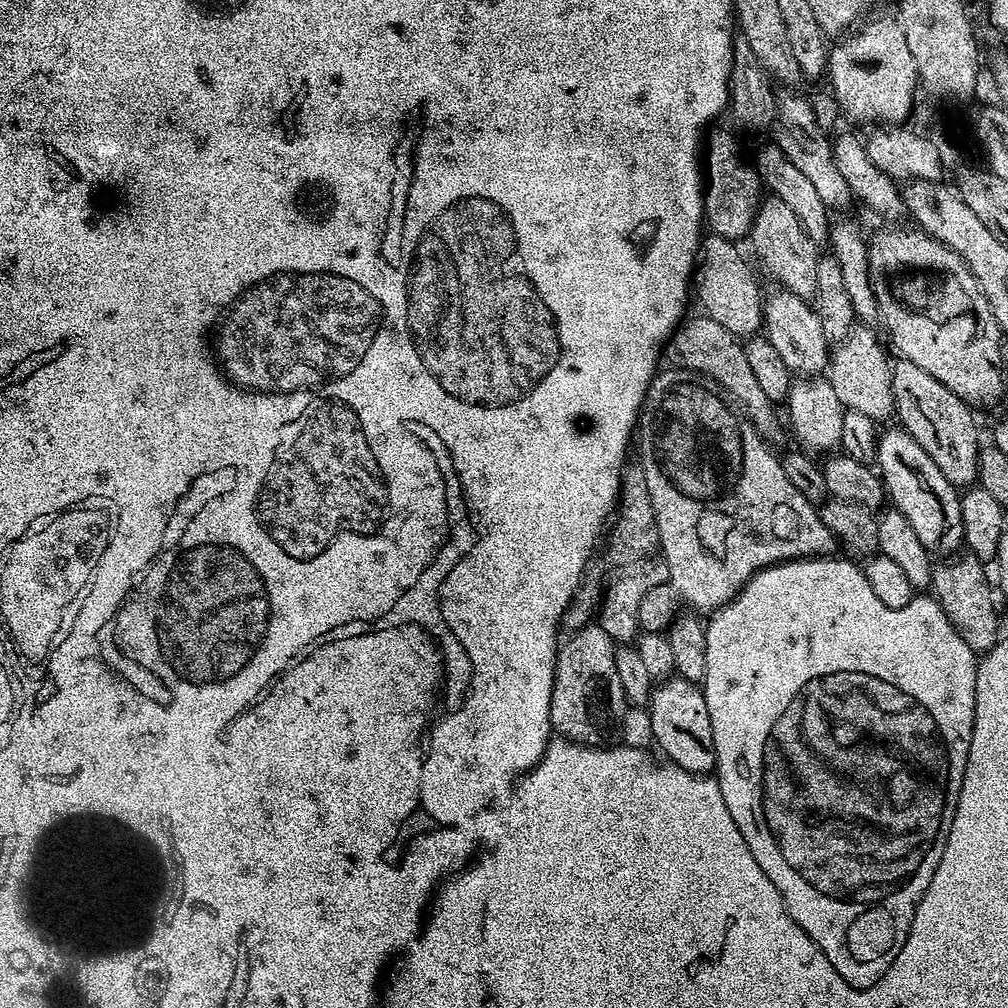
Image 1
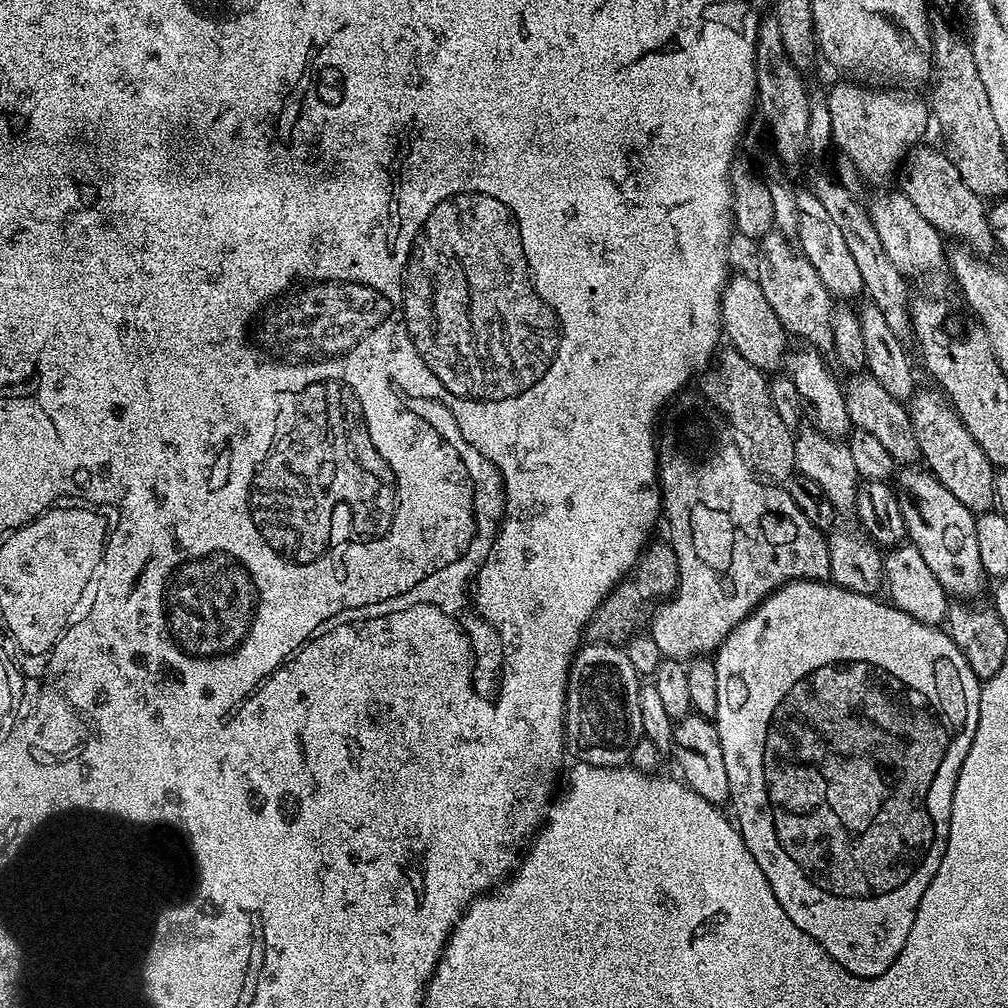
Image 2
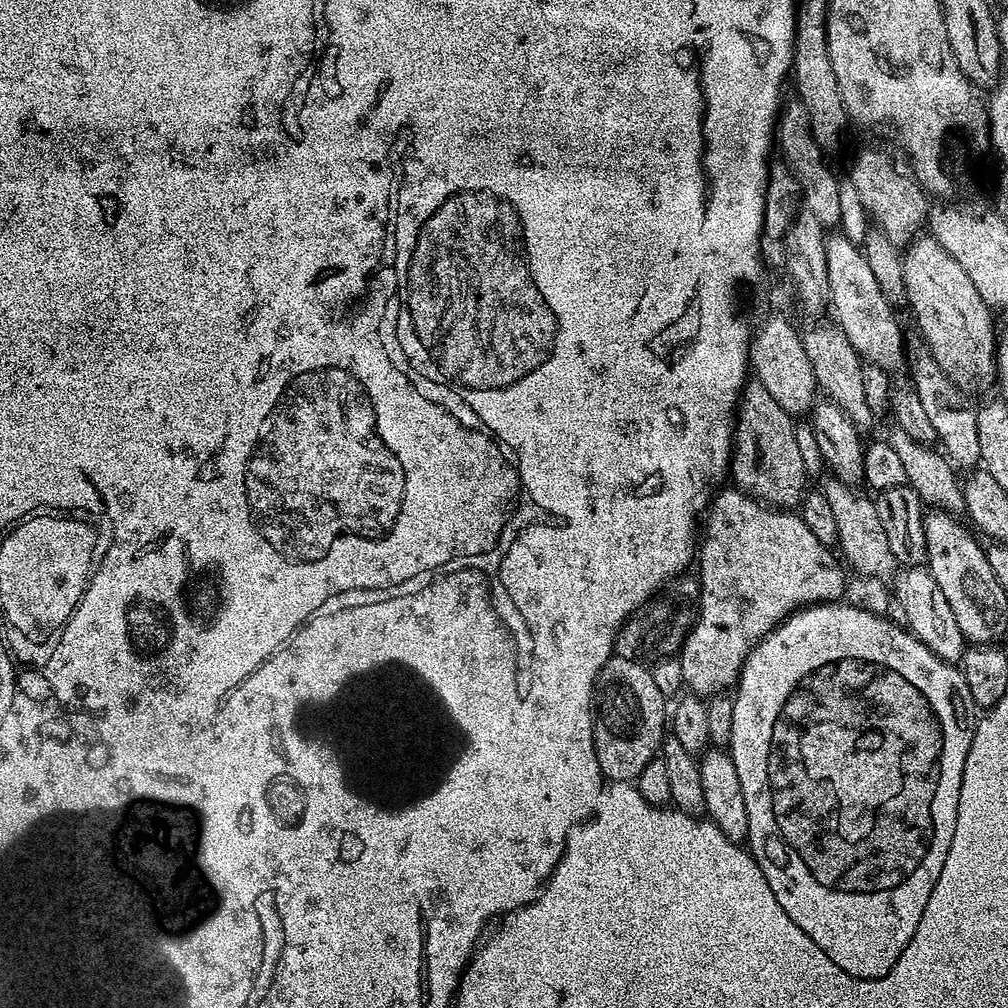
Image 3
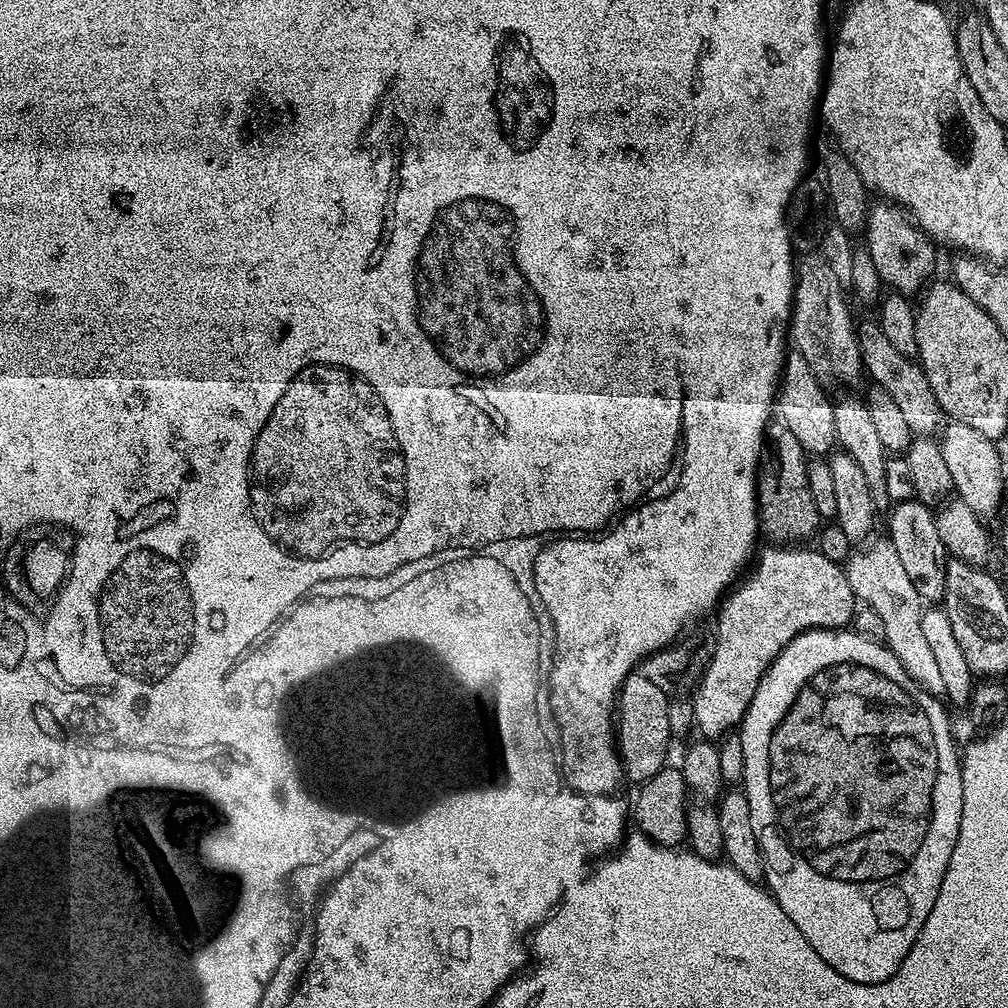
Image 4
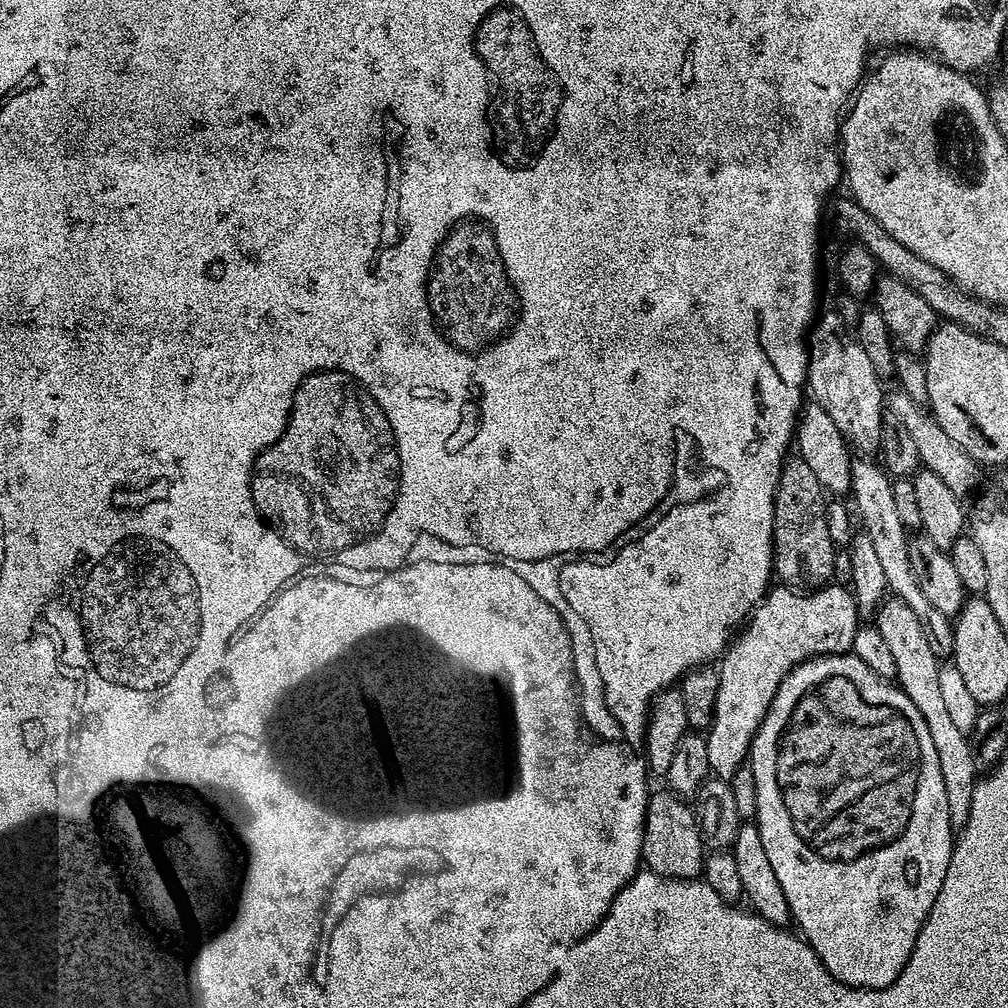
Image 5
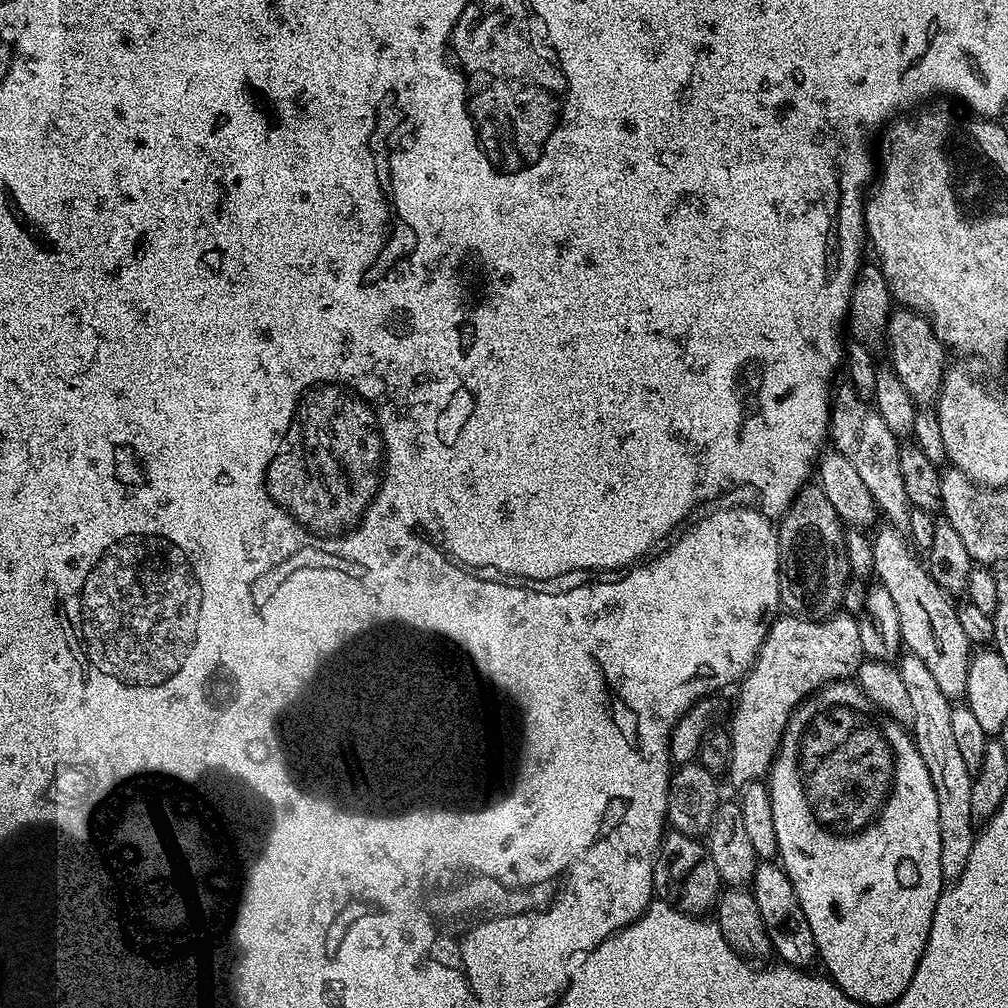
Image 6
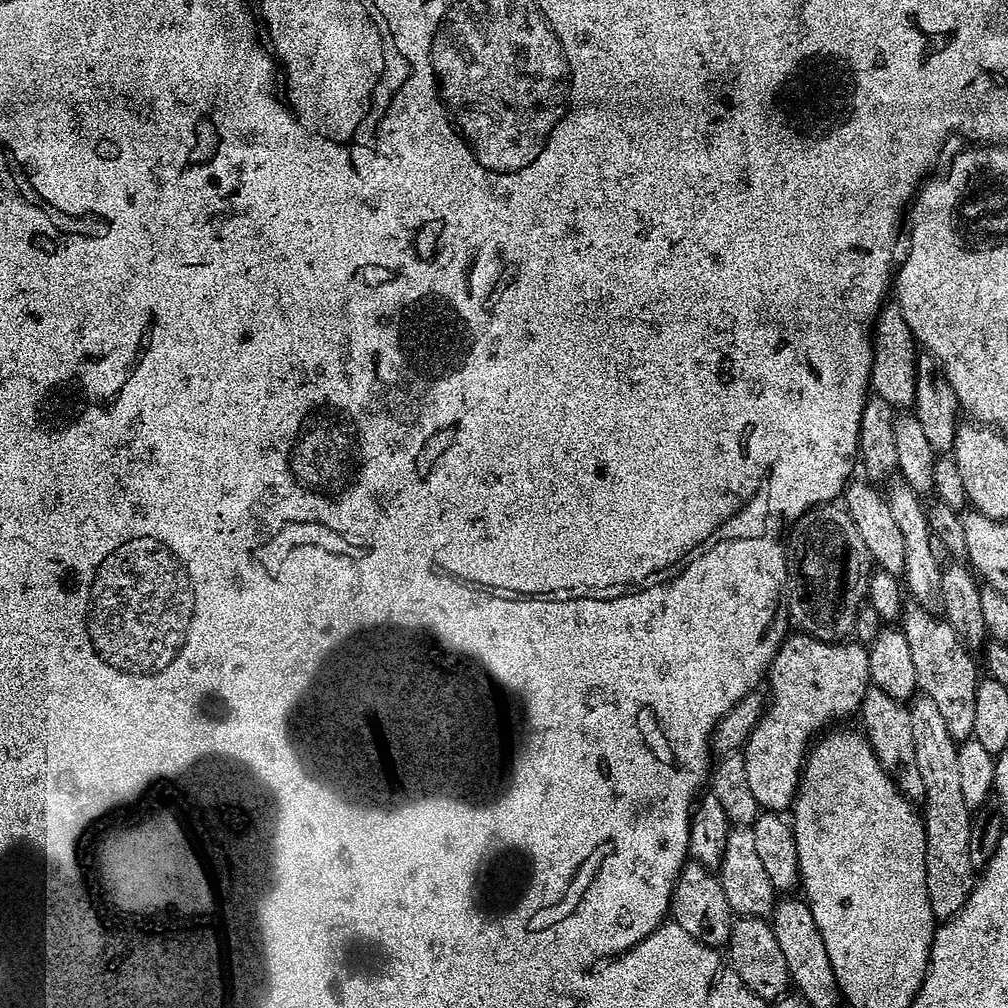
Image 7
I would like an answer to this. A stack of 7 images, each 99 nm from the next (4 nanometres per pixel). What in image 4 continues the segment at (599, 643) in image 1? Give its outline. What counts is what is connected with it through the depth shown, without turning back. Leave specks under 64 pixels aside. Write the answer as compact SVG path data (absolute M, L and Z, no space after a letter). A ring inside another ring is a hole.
M633 674L625 678L616 698L614 709L614 735L620 754L624 775L633 785L645 784L658 770L666 767L668 740L673 739L670 730L669 693L654 686L649 679Z

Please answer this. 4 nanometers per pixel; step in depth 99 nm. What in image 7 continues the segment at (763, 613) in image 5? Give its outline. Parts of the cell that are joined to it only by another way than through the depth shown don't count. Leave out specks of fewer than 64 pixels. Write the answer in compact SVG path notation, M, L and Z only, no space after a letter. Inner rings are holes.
M789 635L781 643L772 659L766 673L766 685L772 691L772 698L770 694L760 720L742 749L750 794L754 794L761 809L770 812L783 813L791 809L800 786L804 758L814 737L835 725L832 724L835 720L844 720L851 712L852 715L859 713L862 698L870 687L865 645L795 635Z

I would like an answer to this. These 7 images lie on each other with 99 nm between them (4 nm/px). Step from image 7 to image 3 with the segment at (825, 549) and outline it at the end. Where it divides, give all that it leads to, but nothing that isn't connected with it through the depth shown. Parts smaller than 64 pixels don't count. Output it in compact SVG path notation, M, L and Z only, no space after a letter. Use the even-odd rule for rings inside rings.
M755 378L749 379L744 385L744 391L740 397L740 403L734 417L734 443L732 446L732 459L730 461L730 476L735 487L742 492L759 500L761 504L781 510L792 510L799 505L806 495L804 483L809 483L810 477L804 472L801 451L798 450L795 438L794 417L774 398L770 398L770 390L762 386L762 382Z

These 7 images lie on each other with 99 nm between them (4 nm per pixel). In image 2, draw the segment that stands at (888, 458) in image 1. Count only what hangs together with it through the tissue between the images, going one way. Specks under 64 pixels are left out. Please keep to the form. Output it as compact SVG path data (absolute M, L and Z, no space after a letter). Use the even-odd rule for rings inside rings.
M916 466L901 467L894 476L894 489L897 501L901 506L902 518L905 519L907 539L916 547L918 554L922 554L922 558L926 558L926 566L930 566L934 578L938 578L938 582L942 582L942 586L949 597L979 597L976 595L983 590L986 577L982 558L978 558L978 537L974 530L976 516L965 505L958 502L954 495L950 494L950 490L927 467L912 467Z

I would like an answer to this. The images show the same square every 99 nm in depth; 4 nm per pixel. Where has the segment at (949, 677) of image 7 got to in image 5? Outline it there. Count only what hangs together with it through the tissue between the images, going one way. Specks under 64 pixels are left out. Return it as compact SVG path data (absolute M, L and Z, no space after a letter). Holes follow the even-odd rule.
M856 458L852 462L850 497L852 496L857 510L860 511L860 518L864 522L862 530L867 533L870 542L874 542L874 550L882 565L882 571L886 573L886 582L891 593L904 600L910 606L910 610L914 610L914 614L918 614L937 657L951 657L953 621L936 610L926 600L925 594L922 594L922 588L910 562L910 550L908 549L910 532L905 528L902 517L898 515L896 503L894 503L893 477L876 460L875 462L872 461L872 458Z

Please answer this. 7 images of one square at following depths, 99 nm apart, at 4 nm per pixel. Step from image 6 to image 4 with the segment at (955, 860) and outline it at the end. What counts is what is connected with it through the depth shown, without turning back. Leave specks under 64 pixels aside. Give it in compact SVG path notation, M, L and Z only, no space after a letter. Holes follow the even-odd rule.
M876 538L867 546L853 551L846 561L846 571L857 601L872 608L874 614L882 618L882 627L886 629L884 640L898 658L898 662L902 662L906 674L917 680L931 696L943 697L942 677L922 630L922 601L890 540Z

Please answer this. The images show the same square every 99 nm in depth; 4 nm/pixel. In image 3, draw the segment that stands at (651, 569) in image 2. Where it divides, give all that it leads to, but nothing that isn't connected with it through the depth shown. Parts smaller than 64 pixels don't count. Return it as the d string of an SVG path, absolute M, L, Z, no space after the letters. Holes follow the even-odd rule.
M677 579L667 589L668 596L661 595L659 598L653 599L645 604L639 612L628 617L627 623L616 633L615 655L627 660L648 662L653 658L676 656L679 653L680 645L684 637L688 635L689 628L692 627L694 613L698 608L697 581L684 579Z

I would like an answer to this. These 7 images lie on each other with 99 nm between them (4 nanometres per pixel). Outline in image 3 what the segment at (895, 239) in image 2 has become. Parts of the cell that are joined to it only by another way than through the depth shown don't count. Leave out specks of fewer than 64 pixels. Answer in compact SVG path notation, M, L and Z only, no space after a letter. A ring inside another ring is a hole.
M921 234L902 252L904 300L912 307L919 335L923 336L934 362L961 389L980 388L997 379L996 346L998 328L992 325L993 309L974 290L966 270L942 250L930 234Z

